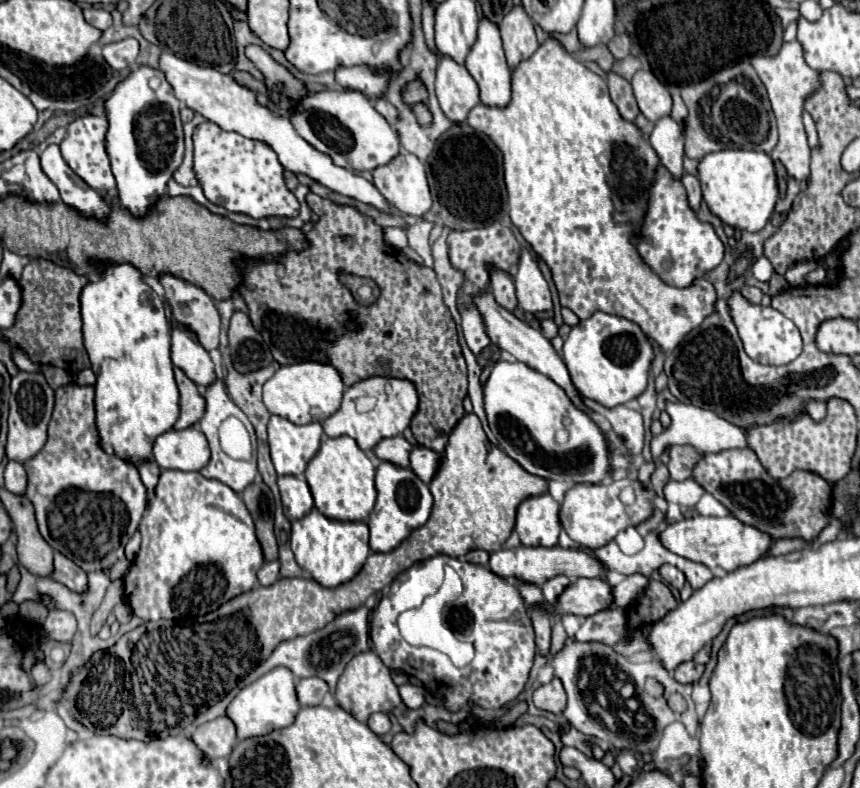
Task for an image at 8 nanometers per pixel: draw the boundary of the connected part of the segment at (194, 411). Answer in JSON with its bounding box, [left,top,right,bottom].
[174,368,206,430]

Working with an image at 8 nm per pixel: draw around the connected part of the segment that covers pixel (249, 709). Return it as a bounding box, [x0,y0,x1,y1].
[226,668,300,740]

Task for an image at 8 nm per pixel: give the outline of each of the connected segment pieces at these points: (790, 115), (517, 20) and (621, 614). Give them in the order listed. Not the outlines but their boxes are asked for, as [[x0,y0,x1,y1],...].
[[752,42,820,182],[500,6,538,68],[572,610,626,646]]

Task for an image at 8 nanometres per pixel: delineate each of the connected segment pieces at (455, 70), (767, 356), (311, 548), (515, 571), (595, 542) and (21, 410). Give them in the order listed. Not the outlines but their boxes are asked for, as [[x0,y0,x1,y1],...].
[[436,56,480,122],[728,292,802,364],[290,508,370,588],[488,546,606,586],[560,480,654,550],[6,372,54,464]]

